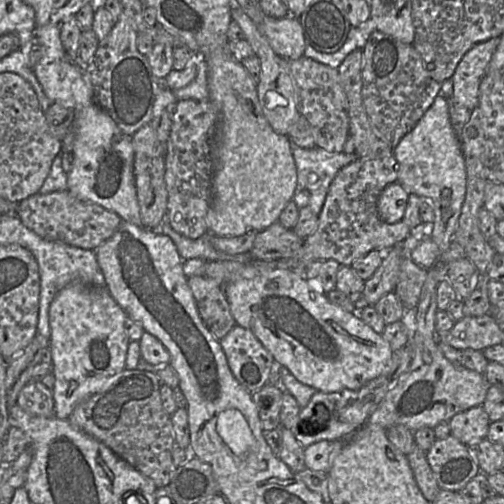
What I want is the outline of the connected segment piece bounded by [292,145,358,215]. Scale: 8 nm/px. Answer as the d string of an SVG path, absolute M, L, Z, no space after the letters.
M292 145L292 155L296 165L297 184L293 201L298 209L309 207L313 213L319 215L321 212L329 187L344 166L358 159L355 153L332 153L322 148L303 149Z

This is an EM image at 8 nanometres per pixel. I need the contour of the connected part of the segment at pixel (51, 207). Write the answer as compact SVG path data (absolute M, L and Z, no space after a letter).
M68 191L30 196L17 204L15 215L28 229L44 239L58 240L94 251L109 239L122 223L122 219L115 212L98 204L79 200Z

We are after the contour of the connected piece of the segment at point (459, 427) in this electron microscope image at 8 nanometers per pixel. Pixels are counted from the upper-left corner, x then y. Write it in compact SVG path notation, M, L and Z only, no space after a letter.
M475 406L449 420L450 435L465 445L485 439L491 421L482 406Z

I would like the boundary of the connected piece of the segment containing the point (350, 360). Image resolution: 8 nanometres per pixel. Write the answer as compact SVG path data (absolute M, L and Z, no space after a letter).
M276 269L269 273L260 272L261 275L256 275L254 278L245 278L243 280L228 283L225 288L225 293L235 323L238 326L249 329L253 332L263 347L273 356L275 366L286 367L299 382L314 388L317 392L334 393L345 389L359 390L367 383L377 379L384 373L391 363L394 351L383 336L376 333L369 325L367 325L360 318L358 313L347 312L341 307L331 303L326 294L313 283L310 283L302 273L303 272L288 269Z

